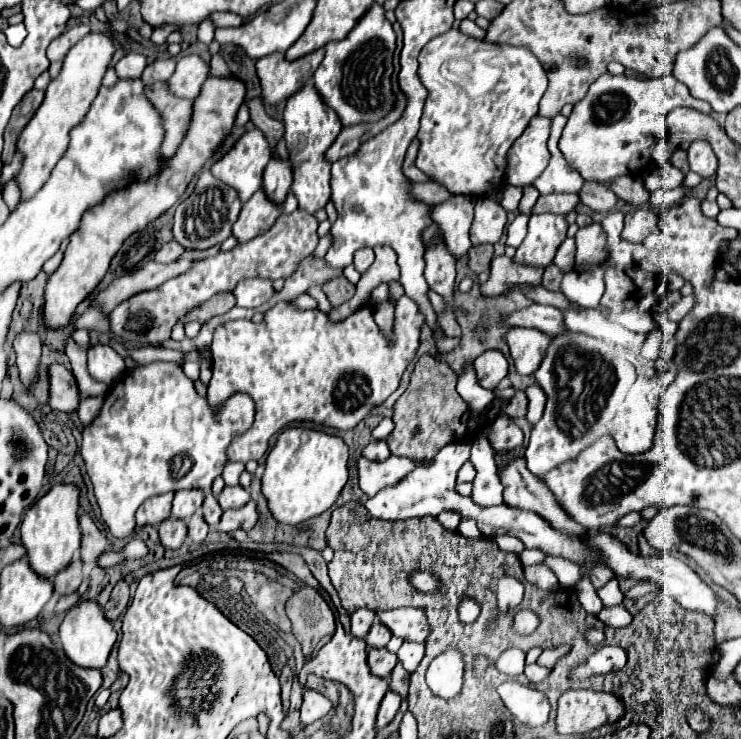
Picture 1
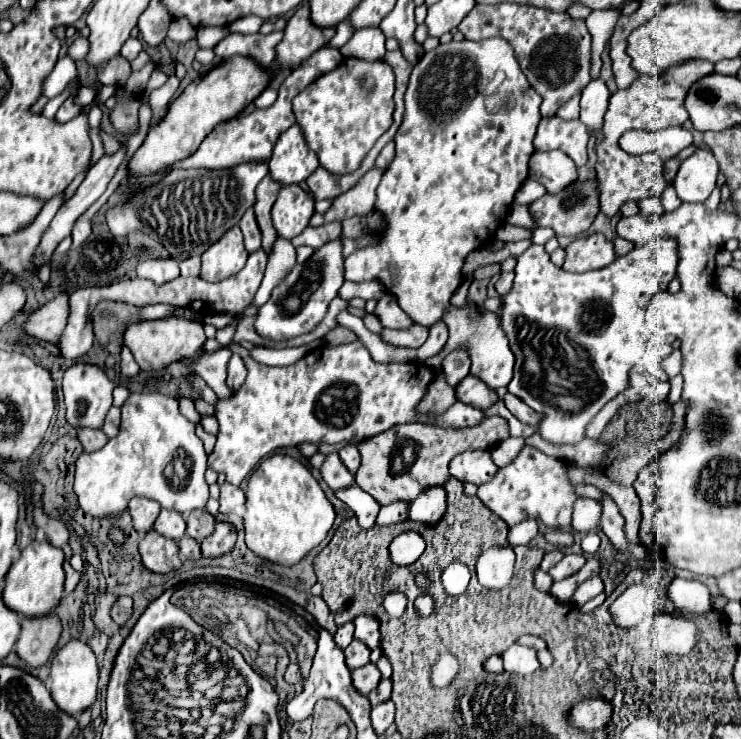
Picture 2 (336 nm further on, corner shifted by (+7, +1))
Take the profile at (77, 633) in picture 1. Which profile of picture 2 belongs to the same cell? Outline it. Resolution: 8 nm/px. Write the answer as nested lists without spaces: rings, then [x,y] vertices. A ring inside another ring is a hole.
[[[69,640],[63,648],[57,650],[51,662],[51,696],[63,712],[77,716],[81,710],[89,708],[97,696],[97,682],[99,682],[97,656],[87,642]]]

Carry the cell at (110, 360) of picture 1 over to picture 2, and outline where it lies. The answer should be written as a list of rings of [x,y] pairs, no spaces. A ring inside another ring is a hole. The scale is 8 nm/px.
[[[73,364],[71,368],[67,368],[63,374],[63,396],[67,406],[67,420],[75,428],[79,426],[101,428],[105,414],[113,406],[113,388],[115,384],[107,376],[107,372],[97,364]]]

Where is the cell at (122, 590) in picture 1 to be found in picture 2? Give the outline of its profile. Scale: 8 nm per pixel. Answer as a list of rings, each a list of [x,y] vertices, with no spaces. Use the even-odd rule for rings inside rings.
[[[121,596],[115,600],[115,604],[111,606],[111,618],[117,624],[123,624],[129,616],[131,616],[131,608],[133,608],[133,600],[129,596]]]

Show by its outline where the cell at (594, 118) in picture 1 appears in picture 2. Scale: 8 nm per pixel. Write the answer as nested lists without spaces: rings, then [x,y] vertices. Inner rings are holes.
[[[685,60],[683,64],[675,64],[675,68],[669,68],[663,72],[663,76],[639,76],[629,88],[617,90],[609,98],[609,108],[603,118],[603,126],[597,132],[591,132],[591,136],[601,136],[597,144],[597,182],[599,182],[599,194],[601,194],[601,210],[607,216],[615,216],[623,202],[627,200],[641,200],[649,196],[661,196],[663,188],[667,186],[667,180],[663,176],[663,160],[657,154],[641,154],[633,156],[621,150],[619,138],[627,130],[661,130],[669,126],[683,126],[687,120],[687,112],[683,108],[685,94],[689,86],[711,74],[715,64],[709,60]]]

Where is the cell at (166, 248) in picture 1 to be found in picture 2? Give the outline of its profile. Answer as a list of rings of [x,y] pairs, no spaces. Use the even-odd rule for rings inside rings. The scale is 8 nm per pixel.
[[[151,258],[137,264],[137,276],[155,284],[165,284],[179,276],[179,262],[175,258]]]

